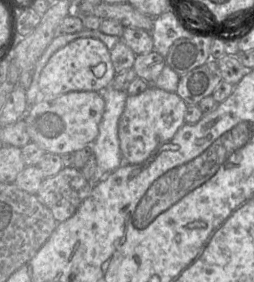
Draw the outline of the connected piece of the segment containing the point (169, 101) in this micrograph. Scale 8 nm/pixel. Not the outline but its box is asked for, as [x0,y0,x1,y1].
[118,85,187,163]

